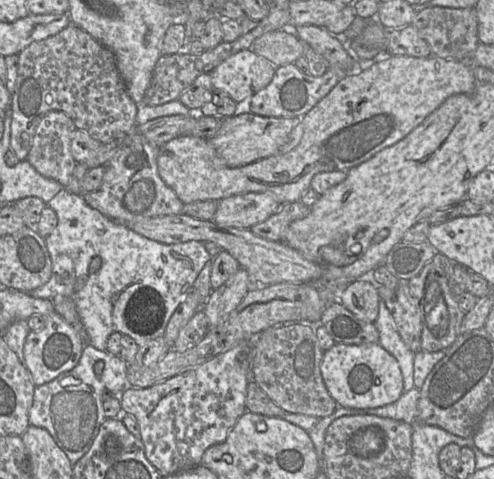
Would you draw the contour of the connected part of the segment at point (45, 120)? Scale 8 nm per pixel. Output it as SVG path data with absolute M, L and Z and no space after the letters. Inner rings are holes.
M50 111L39 122L26 160L46 178L66 187L75 168L71 141L75 124L64 112Z

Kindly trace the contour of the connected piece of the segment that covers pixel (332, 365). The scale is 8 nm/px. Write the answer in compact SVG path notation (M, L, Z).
M378 342L335 343L324 352L320 370L327 391L340 407L382 407L397 401L403 394L403 377L398 361Z

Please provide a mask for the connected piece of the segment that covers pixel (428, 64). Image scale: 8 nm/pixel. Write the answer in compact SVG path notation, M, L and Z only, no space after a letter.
M383 55L362 66L359 73L347 73L335 87L302 117L303 136L290 152L269 156L253 163L230 167L218 155L209 139L183 135L159 147L158 173L184 203L221 199L249 192L263 192L274 196L281 204L300 201L310 188L312 178L320 172L348 171L392 146L420 125L448 97L474 92L478 82L472 65L466 60L445 59L431 55L425 58Z

